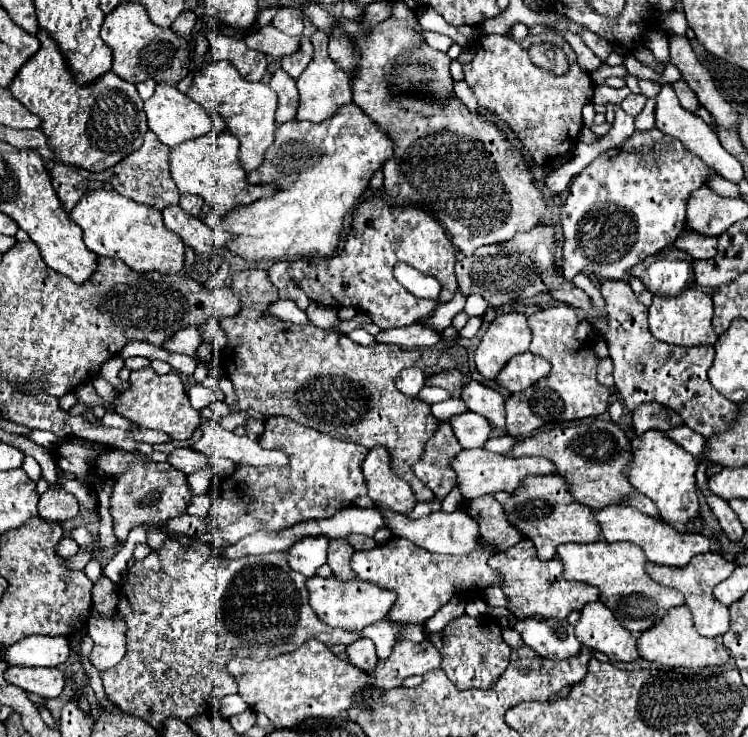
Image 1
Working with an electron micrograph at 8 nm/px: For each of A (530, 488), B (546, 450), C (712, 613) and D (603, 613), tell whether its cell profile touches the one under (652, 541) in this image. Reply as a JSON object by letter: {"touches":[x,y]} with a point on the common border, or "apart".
{"A":{"touches":[598,525]},"B":{"touches":[610,506]},"C":{"touches":[677,566]},"D":"apart"}

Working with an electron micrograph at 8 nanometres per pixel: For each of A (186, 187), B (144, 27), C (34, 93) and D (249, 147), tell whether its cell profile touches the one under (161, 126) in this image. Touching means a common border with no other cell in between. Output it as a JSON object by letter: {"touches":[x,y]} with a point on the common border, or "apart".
{"A":{"touches":[198,136]},"B":{"touches":[166,83]},"C":{"touches":[145,115]},"D":{"touches":[206,110]}}

